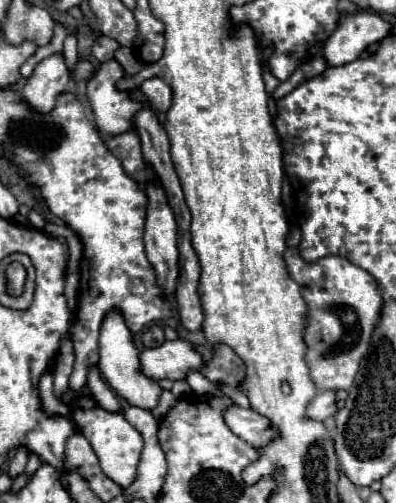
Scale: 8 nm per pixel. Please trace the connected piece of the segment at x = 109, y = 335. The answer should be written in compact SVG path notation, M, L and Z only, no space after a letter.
M117 311L107 313L103 325L101 325L101 333L99 333L99 373L103 375L103 379L107 381L107 385L119 395L123 397L129 405L133 407L141 407L147 411L153 411L159 403L159 395L161 395L161 387L157 381L145 377L139 371L139 351L133 343L133 337L129 333L129 329L125 327L123 317Z

